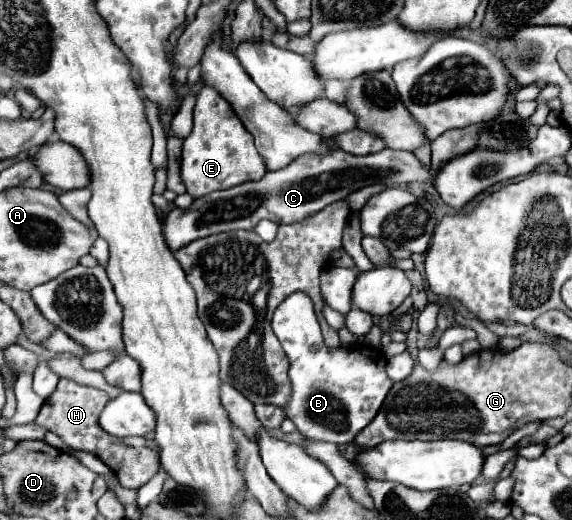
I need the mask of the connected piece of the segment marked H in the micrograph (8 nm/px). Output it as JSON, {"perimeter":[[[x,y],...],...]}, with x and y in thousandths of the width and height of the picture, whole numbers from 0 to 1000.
{"perimeter":[[[108,725],[98,752],[77,771],[70,798],[63,802],[63,813],[91,833],[98,833],[119,860],[126,863],[143,863],[143,867],[161,867],[171,875],[206,917],[210,933],[217,940],[238,940],[259,929],[280,902],[276,890],[276,856],[269,848],[259,848],[252,840],[196,840],[185,837],[185,829],[171,813],[175,787],[185,779],[185,760],[182,756],[164,756],[161,744],[136,740],[129,729]]]}

